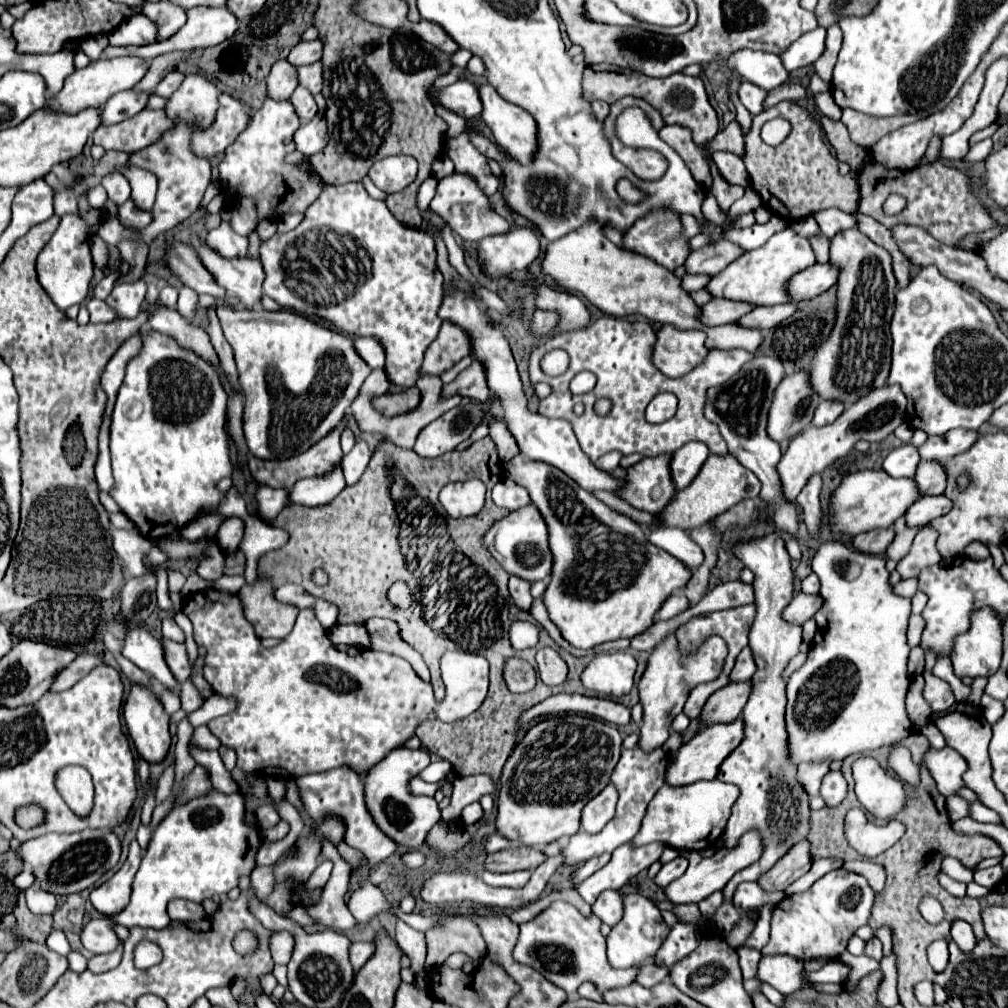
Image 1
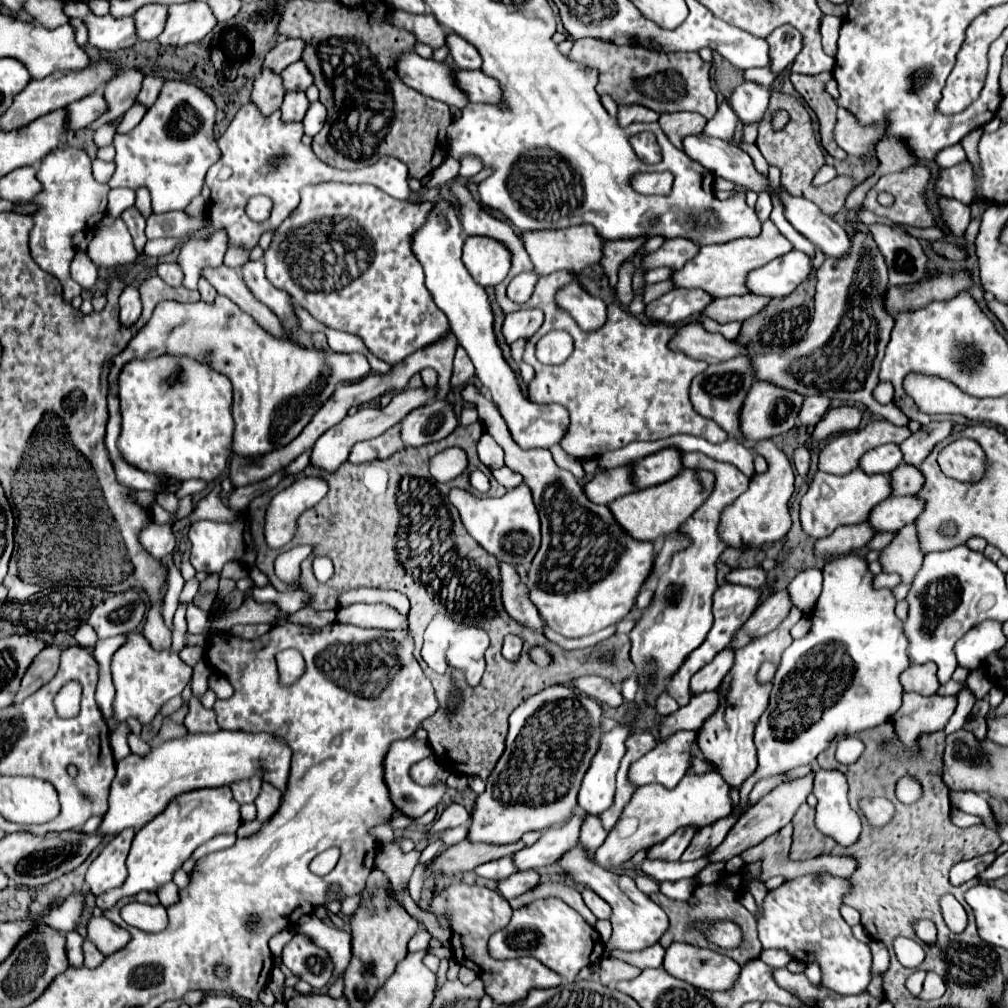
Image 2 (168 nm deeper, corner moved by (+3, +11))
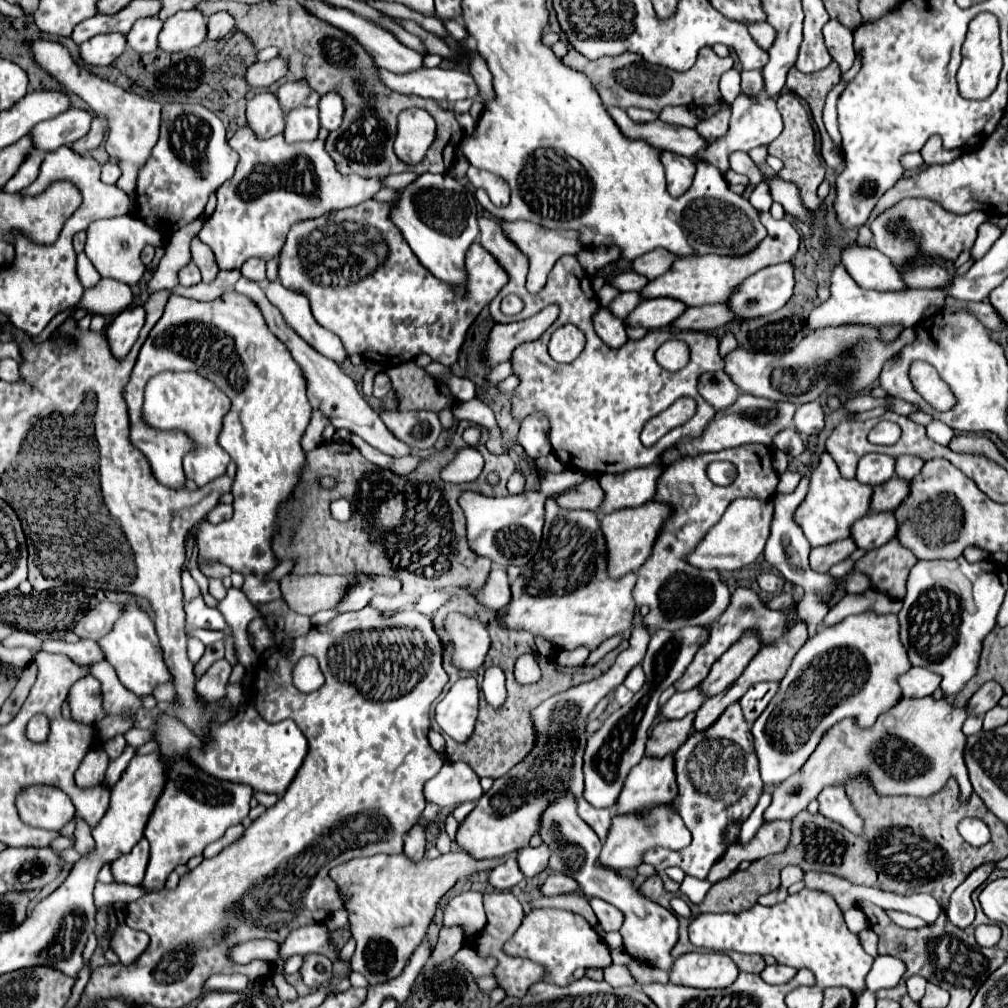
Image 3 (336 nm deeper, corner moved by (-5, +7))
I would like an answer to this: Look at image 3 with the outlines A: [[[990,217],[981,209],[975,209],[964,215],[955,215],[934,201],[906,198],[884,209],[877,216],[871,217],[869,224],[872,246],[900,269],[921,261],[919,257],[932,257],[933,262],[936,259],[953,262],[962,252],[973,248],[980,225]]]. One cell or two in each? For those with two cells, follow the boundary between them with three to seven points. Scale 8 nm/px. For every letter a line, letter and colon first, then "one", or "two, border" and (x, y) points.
A: one

